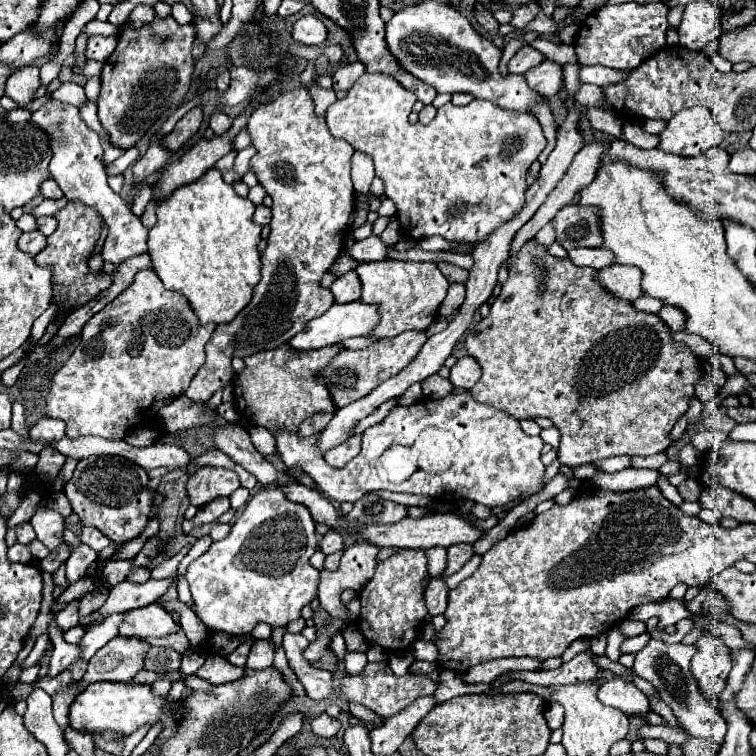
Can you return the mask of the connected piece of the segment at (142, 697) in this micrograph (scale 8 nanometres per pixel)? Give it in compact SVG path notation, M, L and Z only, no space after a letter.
M95 682L89 684L81 694L77 694L75 702L71 704L69 712L69 726L79 732L101 732L101 730L113 730L117 734L133 734L141 724L155 724L157 720L163 720L165 730L159 734L157 742L163 742L169 738L175 728L177 720L169 706L165 706L165 698L153 696L151 686L131 686L123 682Z

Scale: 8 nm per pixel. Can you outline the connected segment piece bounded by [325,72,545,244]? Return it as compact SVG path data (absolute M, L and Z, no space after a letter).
M365 72L355 80L343 100L335 100L327 108L327 128L331 136L349 142L355 152L371 156L375 176L385 184L383 194L395 202L401 228L409 228L409 232L403 232L405 236L413 240L443 236L449 242L485 242L525 206L527 170L545 148L543 130L531 112L513 114L485 100L473 100L467 106L453 106L449 102L439 108L437 116L427 126L411 124L407 118L416 101L415 94L399 86L393 78Z

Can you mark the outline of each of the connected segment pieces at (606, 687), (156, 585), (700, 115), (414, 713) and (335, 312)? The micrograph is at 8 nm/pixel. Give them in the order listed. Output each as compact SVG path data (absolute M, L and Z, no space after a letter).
M613 676L607 682L603 682L597 690L597 698L605 706L617 708L627 714L649 712L647 696L629 678L623 678L623 676Z
M175 576L165 578L165 580L147 580L143 584L135 584L135 582L125 580L125 582L117 584L115 588L111 588L107 602L97 612L93 612L91 616L81 618L79 624L87 626L93 620L111 616L115 612L127 612L133 608L143 608L147 604L153 604L155 600L159 600L169 590L169 586L173 582L175 582Z
M695 106L681 110L669 120L667 128L659 134L657 148L677 156L699 156L711 146L721 144L721 140L723 132L711 112L705 106Z
M433 696L417 698L411 706L407 706L403 712L395 714L393 718L385 720L383 726L371 730L371 750L373 754L393 754L403 744L405 736L413 732L413 728L421 722L425 714L433 708Z
M359 300L349 304L333 304L325 314L313 318L301 334L293 336L289 346L293 350L319 350L345 338L367 334L377 326L377 322L377 304L363 304Z

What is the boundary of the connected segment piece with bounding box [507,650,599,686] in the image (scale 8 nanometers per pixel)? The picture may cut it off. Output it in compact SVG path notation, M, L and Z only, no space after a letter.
M585 650L581 654L577 654L573 660L563 662L559 668L549 670L549 672L507 672L511 674L513 680L523 680L523 682L531 682L531 684L539 684L539 686L559 686L559 684L579 684L579 682L587 682L597 678L599 668L593 662L593 654L591 650Z

